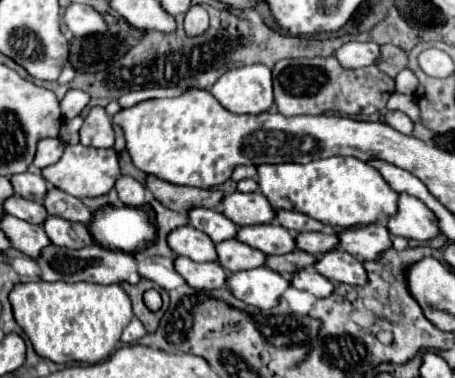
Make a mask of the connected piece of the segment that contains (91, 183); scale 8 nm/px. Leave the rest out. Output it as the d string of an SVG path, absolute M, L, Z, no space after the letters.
M81 143L77 145L67 145L63 157L41 171L43 179L49 181L53 187L73 195L73 197L99 197L109 193L109 189L115 185L117 177L121 175L119 171L119 161L113 149L95 149L95 147L85 147Z

